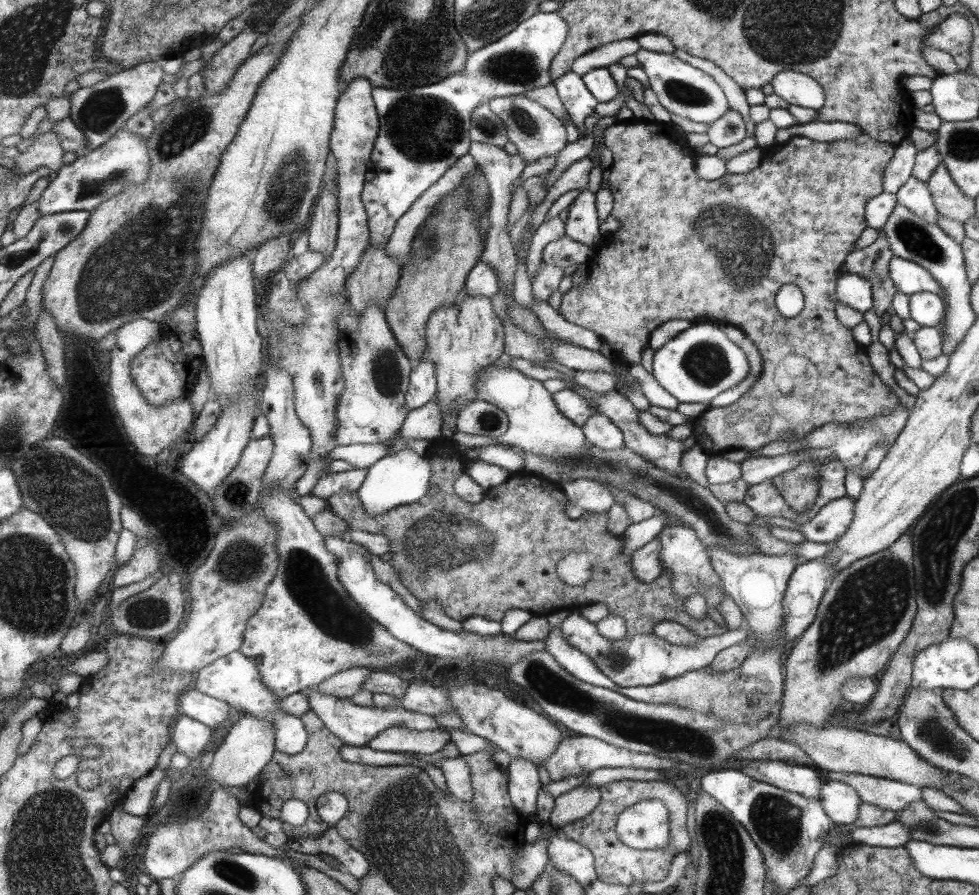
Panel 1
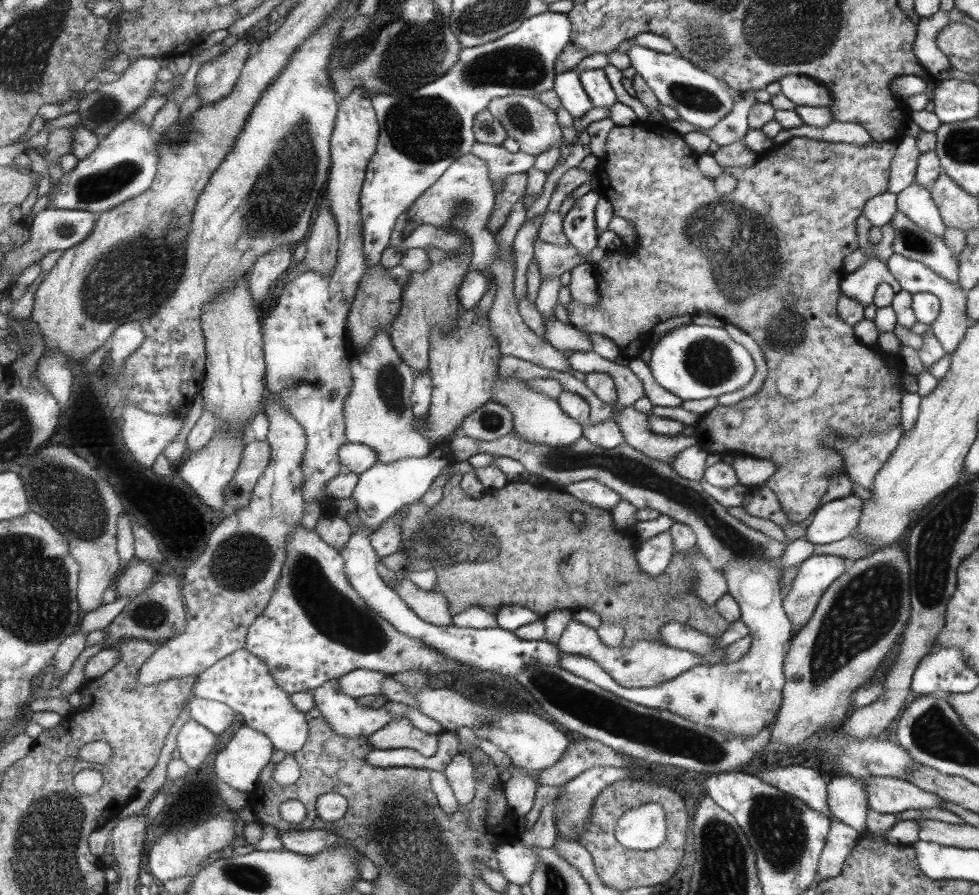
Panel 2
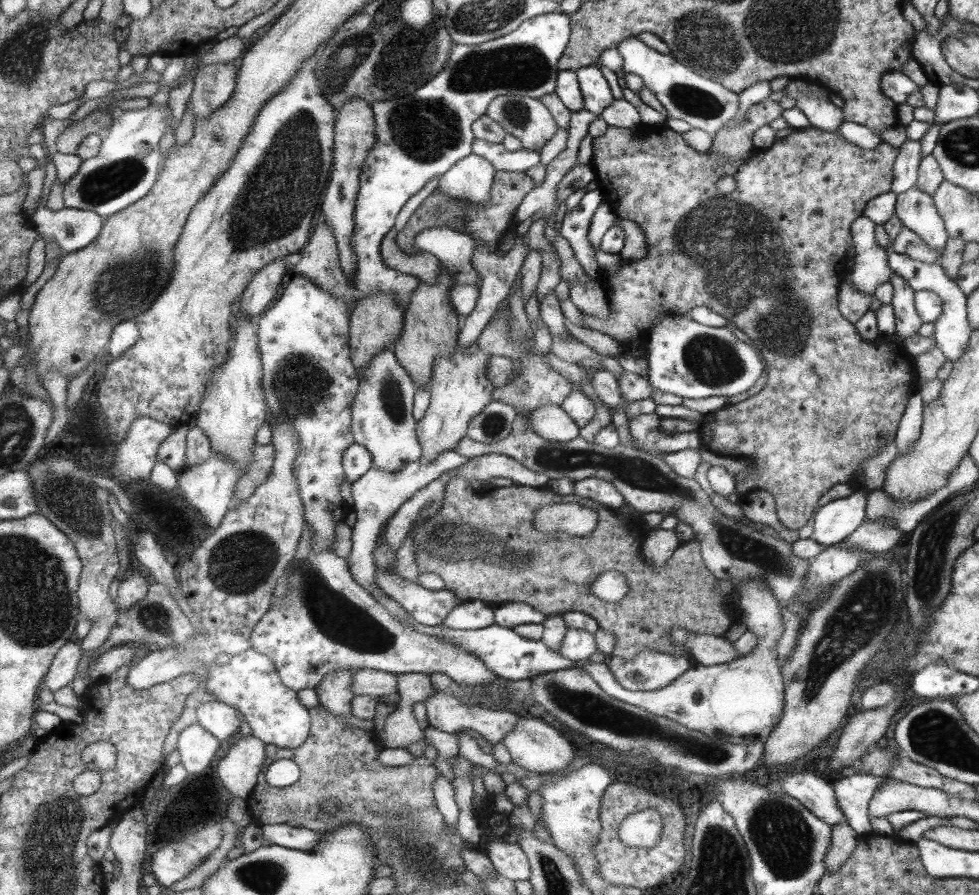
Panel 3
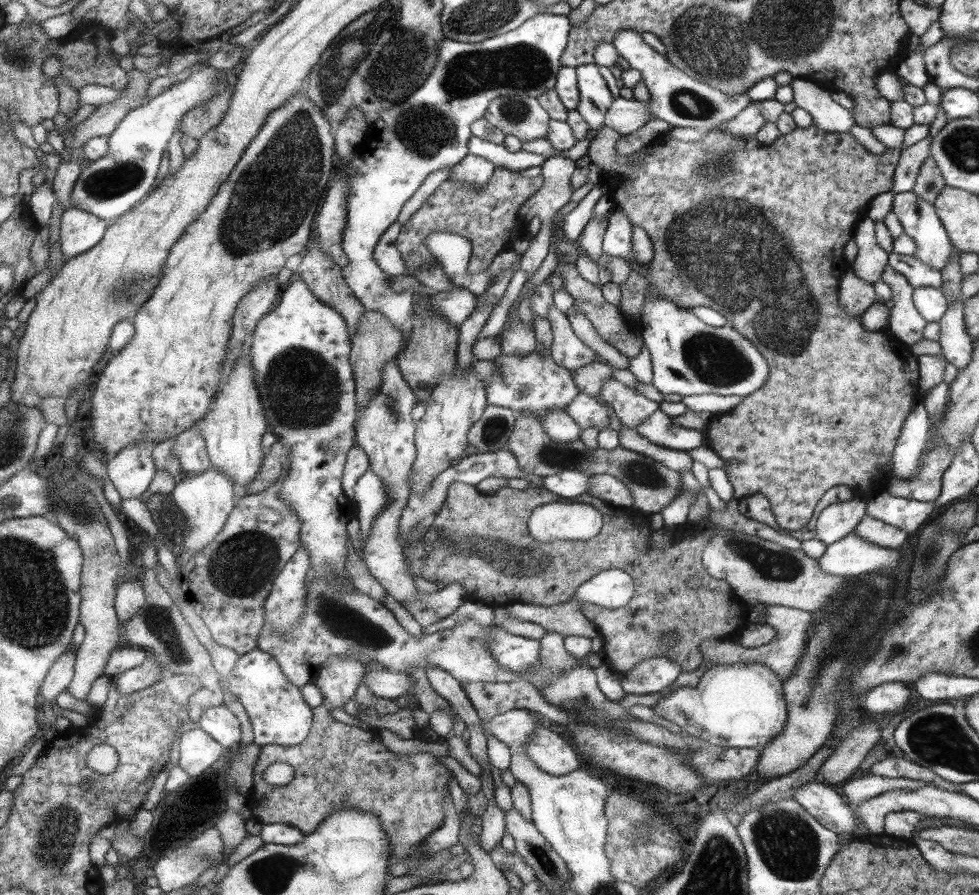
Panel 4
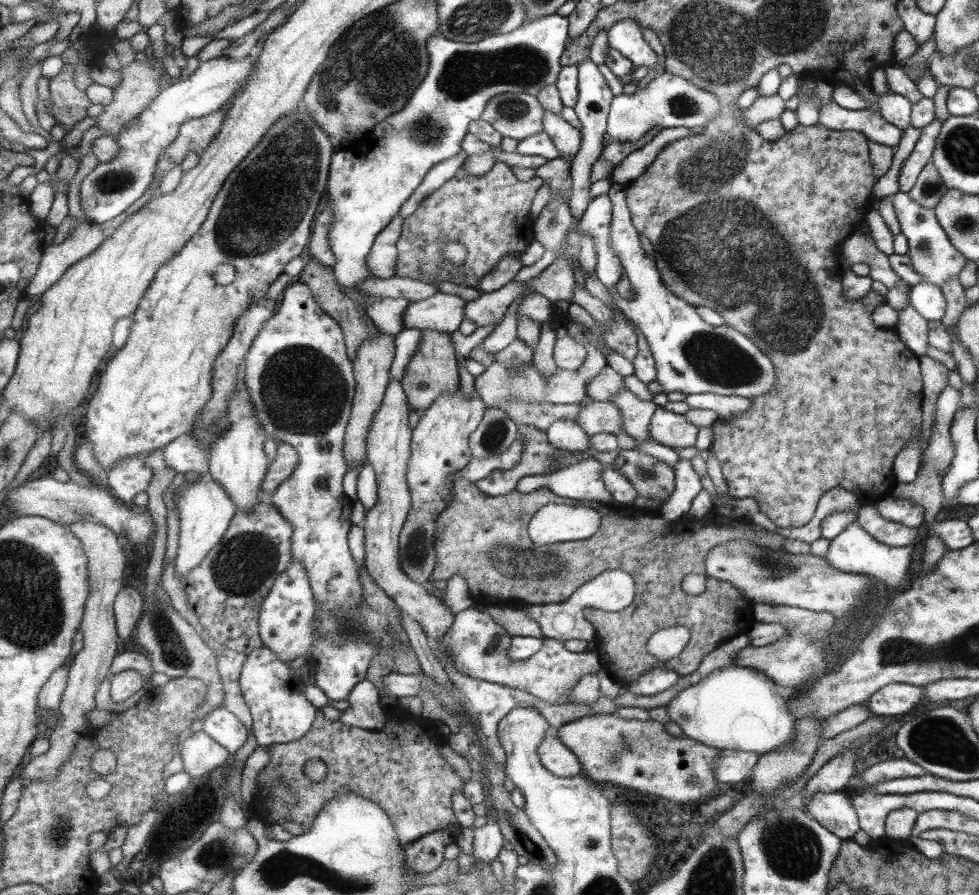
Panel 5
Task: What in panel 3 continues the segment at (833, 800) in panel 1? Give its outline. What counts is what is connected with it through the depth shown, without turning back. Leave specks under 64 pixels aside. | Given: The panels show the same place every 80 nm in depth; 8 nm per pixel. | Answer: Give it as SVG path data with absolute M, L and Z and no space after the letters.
M857 773L831 783L846 824L859 836L871 833L872 828L865 812L868 810L869 800L875 795L878 784L883 783L884 778Z

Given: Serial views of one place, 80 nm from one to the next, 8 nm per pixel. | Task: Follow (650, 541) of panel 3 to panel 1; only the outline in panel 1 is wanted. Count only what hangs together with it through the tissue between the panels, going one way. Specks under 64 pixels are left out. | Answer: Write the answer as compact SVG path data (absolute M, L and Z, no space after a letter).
M653 539L634 550L632 571L636 580L647 584L655 580L664 570L659 556L659 539Z

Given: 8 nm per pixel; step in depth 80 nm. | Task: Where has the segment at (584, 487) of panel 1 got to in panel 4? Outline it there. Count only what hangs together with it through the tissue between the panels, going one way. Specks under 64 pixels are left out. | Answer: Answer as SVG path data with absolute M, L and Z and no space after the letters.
M609 473L591 475L586 494L620 509L629 509L633 504L632 494L626 484Z

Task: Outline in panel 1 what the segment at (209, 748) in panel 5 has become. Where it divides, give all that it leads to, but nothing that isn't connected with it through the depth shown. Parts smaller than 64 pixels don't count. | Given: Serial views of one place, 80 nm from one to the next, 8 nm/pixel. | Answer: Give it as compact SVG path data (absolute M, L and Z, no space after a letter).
M181 715L173 725L172 740L176 750L188 760L201 756L203 748L211 738L212 729L192 717Z

